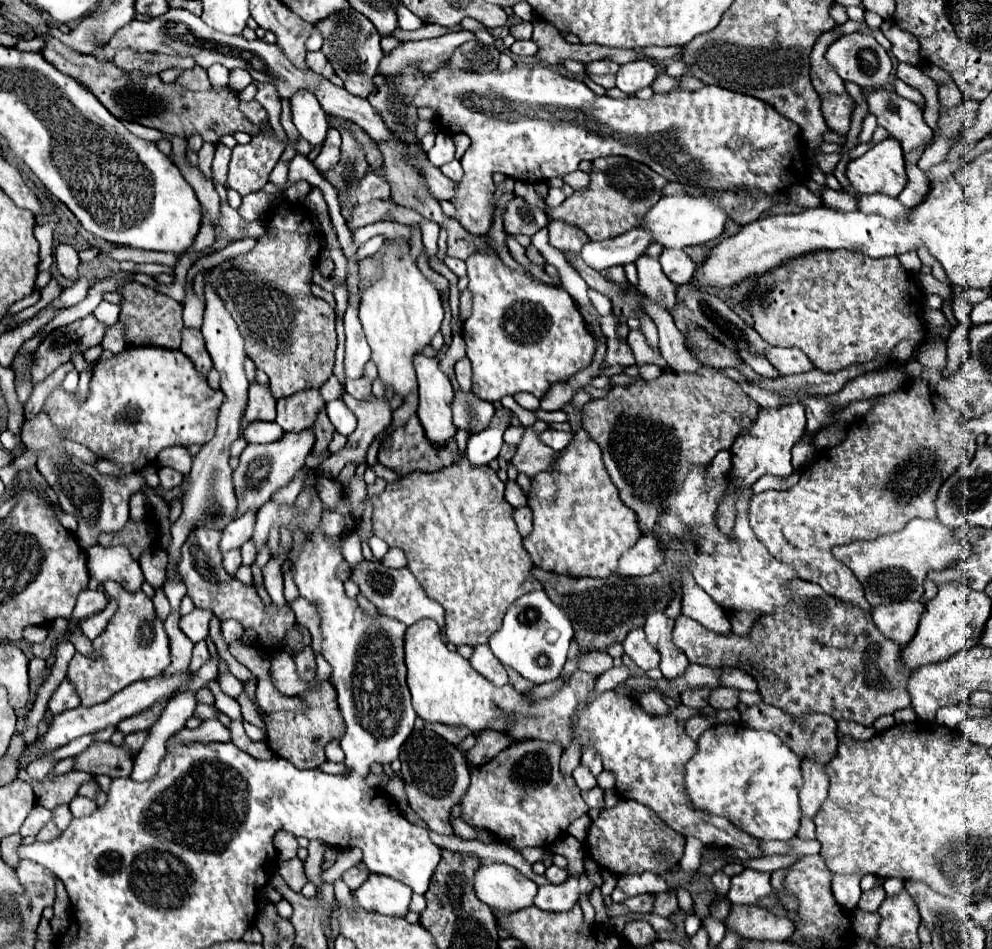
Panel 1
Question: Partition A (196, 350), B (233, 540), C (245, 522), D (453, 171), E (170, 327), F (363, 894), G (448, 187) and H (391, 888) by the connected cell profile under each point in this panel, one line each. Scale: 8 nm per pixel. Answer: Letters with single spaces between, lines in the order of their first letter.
A
B C
D
E
F H
G

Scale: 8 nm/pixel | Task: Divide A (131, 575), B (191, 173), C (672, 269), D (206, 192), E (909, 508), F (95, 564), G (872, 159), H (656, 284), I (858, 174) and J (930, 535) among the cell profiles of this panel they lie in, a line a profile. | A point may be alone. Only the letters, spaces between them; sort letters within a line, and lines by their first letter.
A F
B D
C
E
G I
H
J

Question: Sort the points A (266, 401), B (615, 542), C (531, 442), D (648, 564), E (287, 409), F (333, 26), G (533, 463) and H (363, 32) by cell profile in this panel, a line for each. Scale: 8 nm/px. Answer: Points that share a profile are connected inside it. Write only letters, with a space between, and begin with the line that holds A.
A
B
C G
D
E
F H

